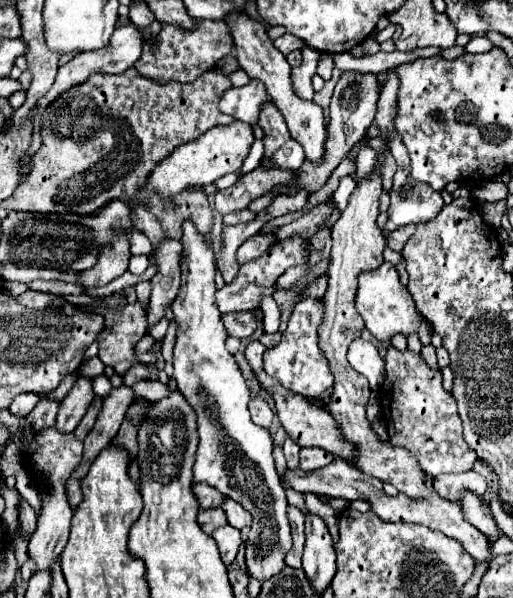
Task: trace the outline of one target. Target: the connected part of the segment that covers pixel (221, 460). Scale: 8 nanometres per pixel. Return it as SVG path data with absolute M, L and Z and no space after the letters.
M189 218L183 220L181 228L183 276L179 294L171 304L179 326L173 350L173 378L177 380L179 392L197 412L199 446L193 464L193 480L211 484L215 490L239 502L253 514L253 524L247 538L247 570L249 576L263 582L283 570L283 558L293 546L291 528L285 520L285 490L275 470L271 434L267 428L259 428L251 422L247 408L251 400L249 388L233 356L225 348L227 332L215 306L217 262L213 244L207 236L199 234Z

